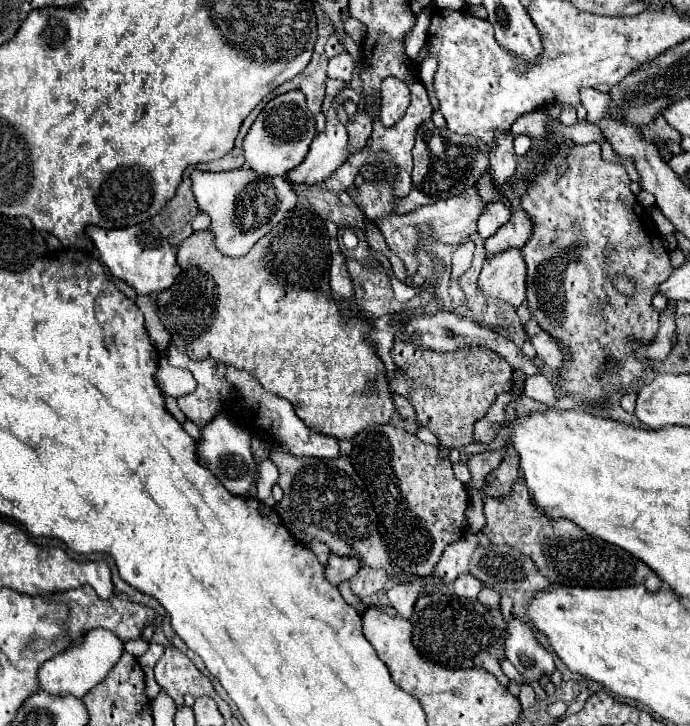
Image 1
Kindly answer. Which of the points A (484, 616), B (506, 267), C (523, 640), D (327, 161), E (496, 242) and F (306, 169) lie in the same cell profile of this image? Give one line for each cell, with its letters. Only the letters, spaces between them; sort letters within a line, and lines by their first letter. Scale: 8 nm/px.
A
B
C
D F
E

